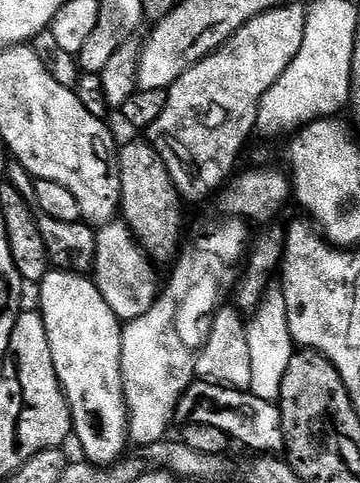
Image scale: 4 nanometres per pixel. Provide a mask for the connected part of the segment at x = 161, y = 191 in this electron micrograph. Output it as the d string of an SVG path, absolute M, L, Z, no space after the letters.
M149 141L144 142L120 144L120 210L123 212L124 222L133 231L134 238L147 252L150 260L169 258L172 260L183 243L183 240L181 241L181 230L185 227L185 215L181 212L183 199L173 183L170 168L167 165L165 167L160 153L153 148L154 144Z

